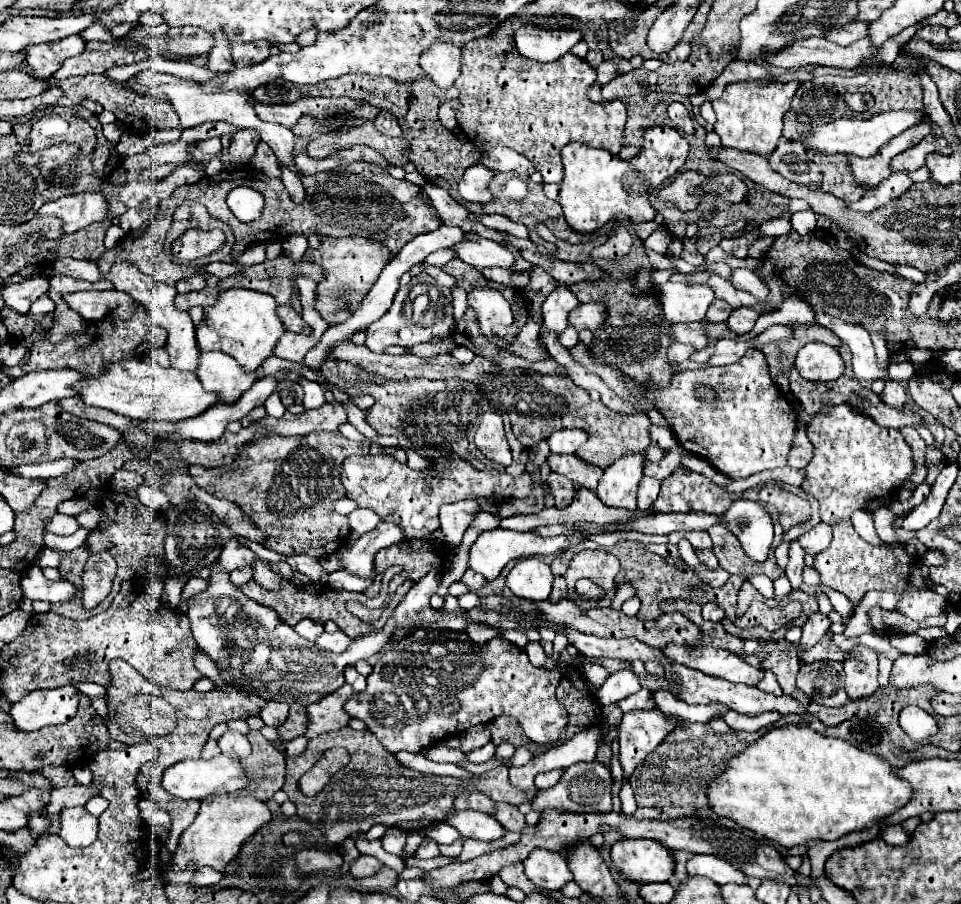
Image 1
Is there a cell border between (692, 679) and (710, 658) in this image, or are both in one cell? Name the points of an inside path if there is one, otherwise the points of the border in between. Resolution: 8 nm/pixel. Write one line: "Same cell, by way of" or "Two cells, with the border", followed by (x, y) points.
Two cells, with the border (675, 663), (699, 670), (716, 678), (723, 678), (734, 684), (757, 686)

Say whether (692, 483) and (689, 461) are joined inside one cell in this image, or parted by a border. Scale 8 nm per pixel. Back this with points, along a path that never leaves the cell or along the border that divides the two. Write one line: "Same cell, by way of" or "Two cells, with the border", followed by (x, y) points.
Two cells, with the border (683, 467), (688, 468), (688, 470), (693, 470), (694, 472), (703, 474), (704, 476), (706, 476), (706, 478), (713, 480), (717, 485), (723, 487)

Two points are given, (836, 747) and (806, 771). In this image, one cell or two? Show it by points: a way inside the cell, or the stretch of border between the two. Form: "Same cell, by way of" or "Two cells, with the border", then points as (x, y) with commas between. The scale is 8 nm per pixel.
Same cell, by way of (823, 761)

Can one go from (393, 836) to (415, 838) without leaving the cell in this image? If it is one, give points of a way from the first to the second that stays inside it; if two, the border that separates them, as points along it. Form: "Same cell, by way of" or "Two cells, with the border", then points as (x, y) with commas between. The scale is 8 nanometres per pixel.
Two cells, with the border (407, 833), (405, 850), (411, 856)

